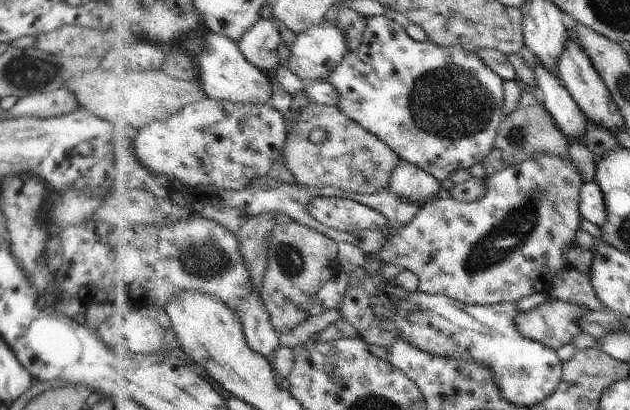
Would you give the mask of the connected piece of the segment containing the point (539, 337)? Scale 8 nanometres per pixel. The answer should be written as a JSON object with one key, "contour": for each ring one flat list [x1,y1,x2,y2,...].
{"contour":[[550,298,518,319,519,329,527,337,559,349,583,333,582,319,589,307]]}

